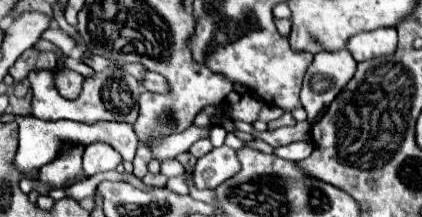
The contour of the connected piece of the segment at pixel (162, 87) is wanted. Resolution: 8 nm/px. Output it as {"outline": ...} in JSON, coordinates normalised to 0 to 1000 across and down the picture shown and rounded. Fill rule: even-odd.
{"outline":[[[351,332],[351,341],[346,341],[346,359],[341,359],[341,406],[355,415],[355,424],[374,424],[374,433],[403,424],[403,415],[398,415],[398,378],[389,369],[389,350],[379,350],[379,341],[370,341],[370,332]]]}

